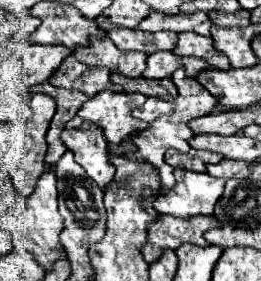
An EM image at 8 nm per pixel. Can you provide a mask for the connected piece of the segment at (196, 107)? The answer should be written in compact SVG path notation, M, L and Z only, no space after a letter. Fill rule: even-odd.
M176 70L176 74L172 74L172 80L178 88L178 96L174 100L162 100L162 98L148 98L144 102L142 108L134 108L132 114L136 114L138 120L144 120L148 126L144 130L138 130L132 134L132 142L134 142L134 150L128 152L126 156L132 158L132 160L140 160L140 162L148 162L152 164L156 170L158 170L158 176L160 176L160 188L158 190L152 190L152 188L146 188L142 192L142 206L144 210L148 210L150 214L154 214L156 218L160 216L156 210L154 210L154 200L164 192L164 190L170 190L174 186L174 168L168 166L164 162L164 152L168 148L178 148L180 150L180 144L178 139L186 140L188 142L194 136L192 130L188 127L188 122L196 116L206 116L208 112L212 112L215 106L218 104L217 98L214 98L196 78L186 78L184 76L184 70Z

